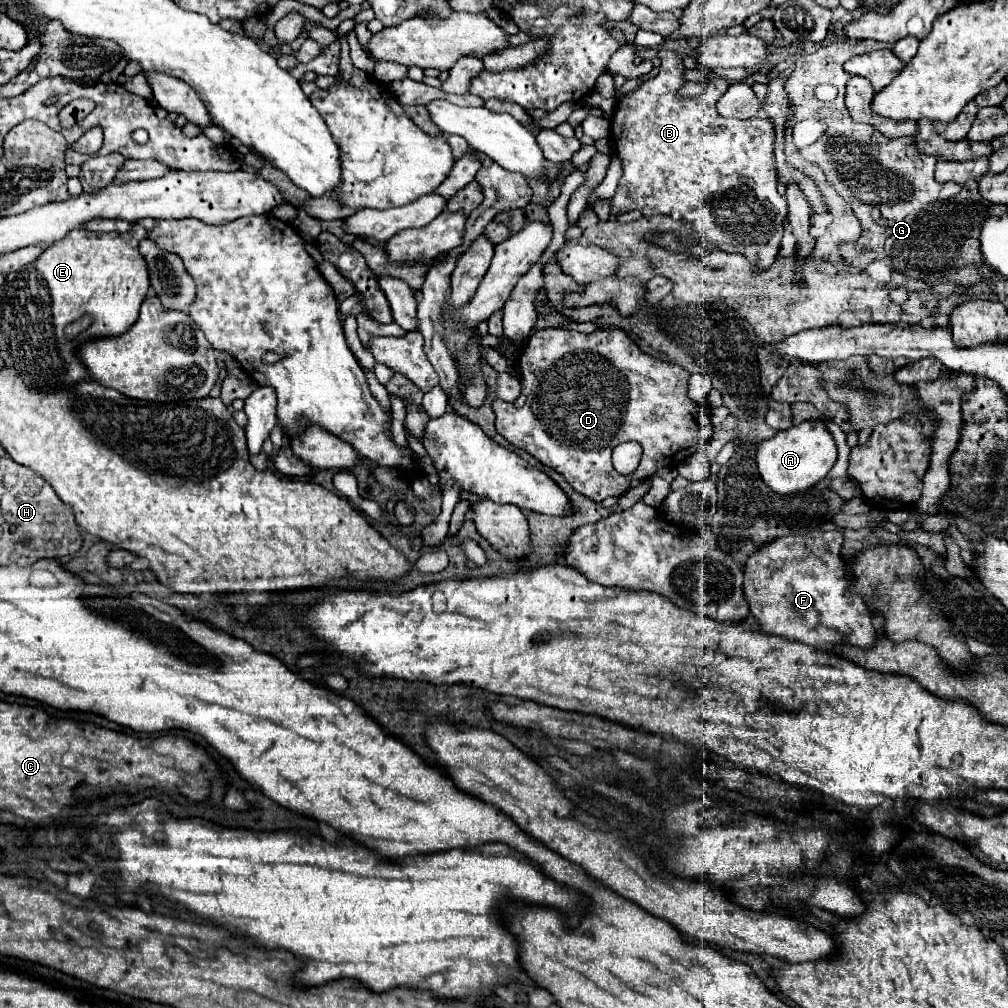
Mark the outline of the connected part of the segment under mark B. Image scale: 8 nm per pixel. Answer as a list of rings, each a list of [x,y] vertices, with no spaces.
[[[658,50],[658,58],[660,58],[660,68],[658,74],[652,80],[642,82],[634,92],[624,94],[618,104],[616,110],[610,118],[612,124],[612,138],[616,142],[616,152],[622,158],[622,178],[618,184],[618,190],[612,198],[612,212],[620,214],[620,212],[628,212],[628,210],[640,210],[644,216],[654,216],[654,214],[668,214],[668,216],[680,216],[682,220],[690,222],[696,232],[698,232],[698,240],[704,244],[712,244],[718,250],[724,252],[738,252],[744,254],[748,260],[752,260],[752,264],[760,266],[760,268],[768,268],[780,250],[780,240],[782,240],[782,222],[788,214],[788,206],[786,206],[786,198],[778,192],[778,182],[776,182],[776,168],[774,168],[774,128],[772,122],[768,118],[752,118],[752,122],[744,122],[744,120],[730,120],[730,118],[722,118],[716,112],[716,100],[722,96],[722,92],[728,88],[728,82],[724,78],[712,78],[706,86],[706,92],[702,96],[696,98],[680,98],[680,86],[682,86],[682,56],[672,52],[672,50]]]

